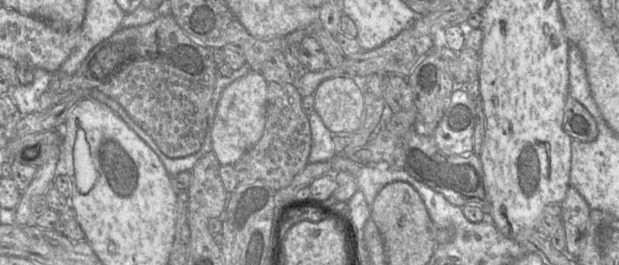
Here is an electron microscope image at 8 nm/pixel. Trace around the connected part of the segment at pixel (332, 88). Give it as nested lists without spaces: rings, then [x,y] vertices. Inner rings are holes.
[[[346,74],[326,79],[317,87],[314,99],[315,112],[332,134],[355,132],[361,126],[364,98],[359,79]]]

